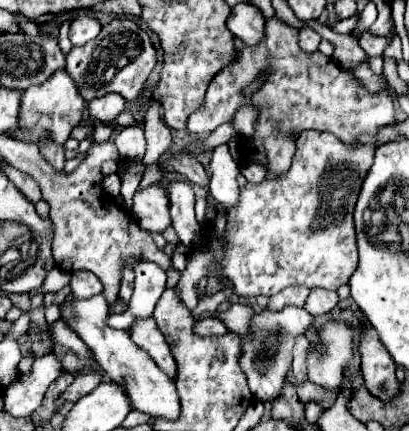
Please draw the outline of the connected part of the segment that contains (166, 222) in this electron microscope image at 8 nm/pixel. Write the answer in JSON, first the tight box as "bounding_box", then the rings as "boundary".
{"bounding_box":[133,186,171,232],"boundary":[[[165,186],[137,190],[133,198],[133,212],[139,218],[139,226],[149,232],[165,232],[171,226],[169,198]]]}

